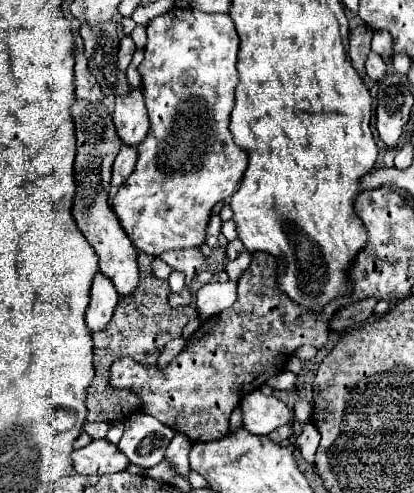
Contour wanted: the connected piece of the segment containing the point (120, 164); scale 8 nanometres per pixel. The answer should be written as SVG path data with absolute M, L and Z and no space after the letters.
M134 146L120 148L120 152L114 160L114 166L112 166L112 184L114 186L122 186L126 182L126 178L134 172L136 160L138 160L138 152Z

